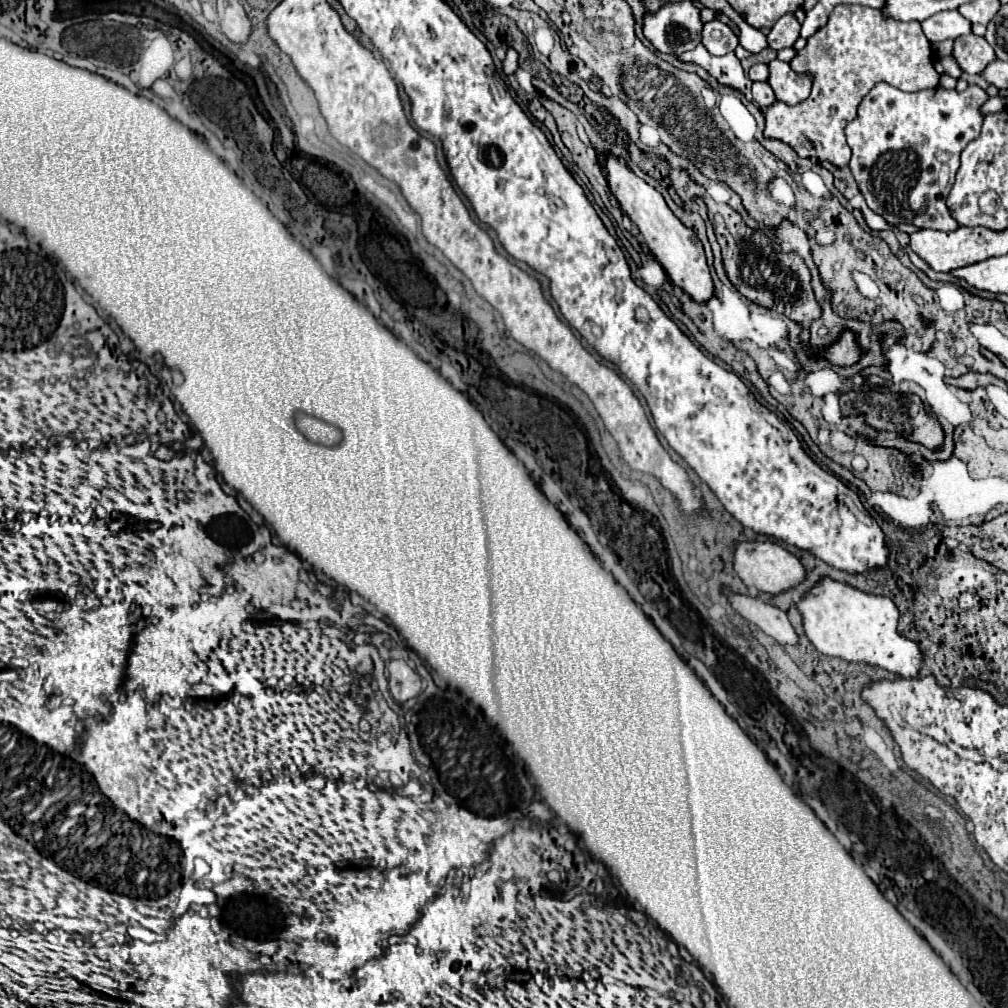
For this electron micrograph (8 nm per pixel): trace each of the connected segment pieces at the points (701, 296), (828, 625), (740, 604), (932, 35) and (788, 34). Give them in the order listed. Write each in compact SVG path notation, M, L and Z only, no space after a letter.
M606 154L604 168L608 174L608 184L610 184L612 194L620 202L622 210L630 216L630 220L638 226L638 230L644 236L646 244L650 246L652 254L664 266L664 270L672 278L672 282L676 286L680 286L684 292L688 292L696 302L706 302L714 294L714 286L712 286L708 264L706 264L704 248L702 248L702 242L698 240L698 236L672 214L664 196L654 186L650 186L648 182L638 178L622 160L614 158L612 154Z
M824 578L808 596L798 602L804 616L804 632L822 654L846 662L864 662L884 668L902 678L916 678L922 668L922 652L916 642L898 634L898 608L886 596L872 596L848 584Z
M728 594L732 608L744 616L748 622L756 624L762 632L772 636L778 644L786 646L798 646L798 634L794 632L792 624L786 618L786 612L764 604L758 598L752 596L738 596L738 594Z
M950 10L950 12L938 12L934 16L930 16L928 20L922 22L922 30L926 34L926 38L936 44L948 38L958 38L964 34L972 32L972 24L958 12L958 10Z
M786 14L782 16L770 30L768 38L768 48L772 50L782 50L782 48L792 48L794 42L800 36L800 22L796 20L794 14Z

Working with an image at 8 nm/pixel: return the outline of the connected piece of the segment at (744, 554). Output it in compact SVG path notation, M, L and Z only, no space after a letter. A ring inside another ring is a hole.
M742 542L736 546L734 554L734 570L742 578L742 582L754 592L764 592L770 596L784 594L792 588L796 588L804 578L806 578L806 568L802 562L790 554L786 548L774 542Z

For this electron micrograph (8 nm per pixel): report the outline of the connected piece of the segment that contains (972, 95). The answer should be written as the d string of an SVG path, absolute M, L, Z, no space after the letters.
M886 82L876 84L860 102L858 116L846 126L846 138L852 148L850 170L866 198L866 204L884 216L890 224L914 224L930 230L956 230L958 222L950 216L946 196L950 192L950 178L960 166L960 152L980 132L984 114L980 112L988 94L980 86L968 86L964 92L946 88L926 88L920 92L902 92Z

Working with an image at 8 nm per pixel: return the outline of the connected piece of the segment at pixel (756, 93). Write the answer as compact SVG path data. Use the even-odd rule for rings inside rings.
M754 82L752 100L760 106L760 110L766 110L776 102L776 96L774 96L774 90L770 88L768 82Z

